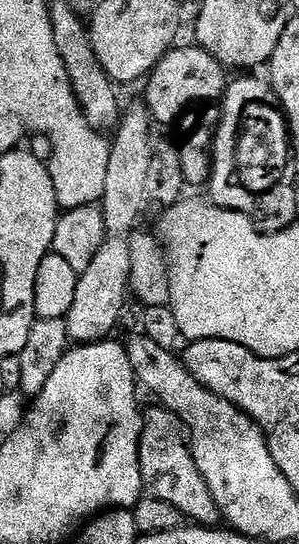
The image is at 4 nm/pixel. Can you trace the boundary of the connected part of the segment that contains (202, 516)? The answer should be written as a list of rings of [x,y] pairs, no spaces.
[[[155,407],[151,414],[147,413],[143,423],[143,438],[139,441],[139,454],[141,455],[141,475],[146,492],[157,499],[165,499],[165,503],[173,503],[177,511],[181,511],[188,522],[199,527],[215,527],[220,524],[221,516],[217,503],[197,469],[197,463],[191,454],[191,446],[184,430],[181,428],[179,418],[170,413],[168,409]]]

